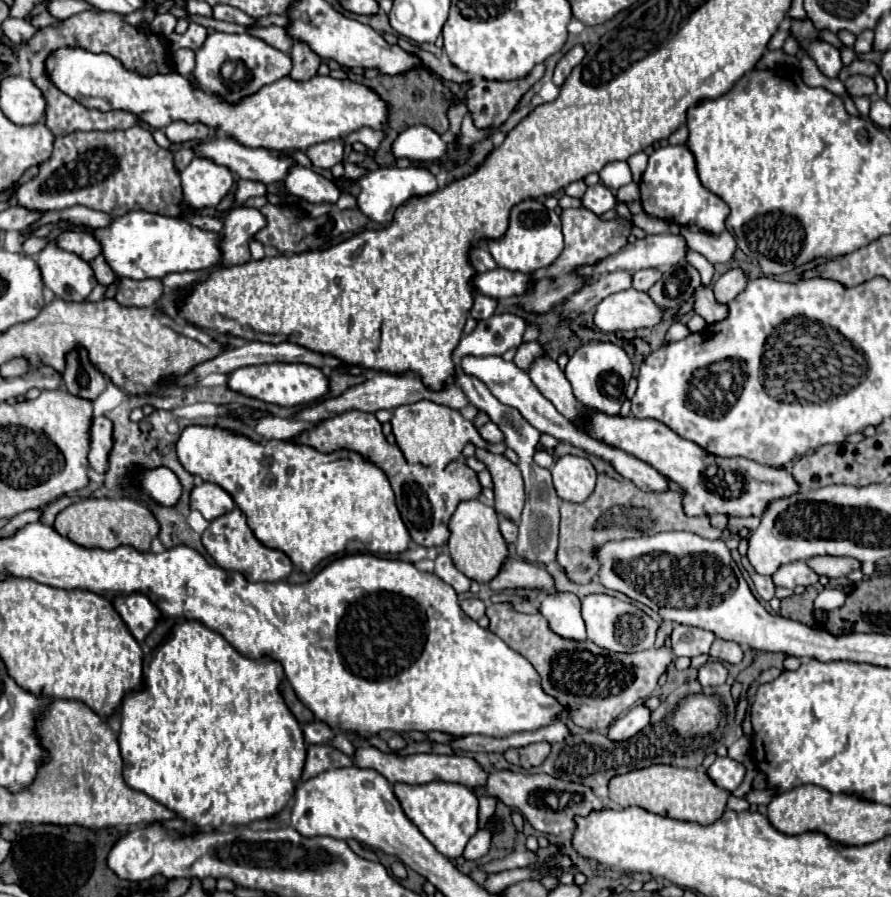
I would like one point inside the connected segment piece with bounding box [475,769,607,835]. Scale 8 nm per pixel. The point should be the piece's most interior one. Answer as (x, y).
(549, 805)

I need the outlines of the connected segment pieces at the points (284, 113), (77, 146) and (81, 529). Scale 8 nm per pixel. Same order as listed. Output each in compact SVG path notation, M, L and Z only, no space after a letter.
M65 47L47 59L47 73L53 83L79 101L85 107L111 111L125 109L139 117L153 129L165 129L171 121L201 121L209 127L217 127L235 137L241 145L263 147L263 149L299 149L329 141L343 139L361 127L385 129L389 125L389 103L369 89L367 85L355 83L351 79L333 79L315 75L309 81L293 81L283 77L273 85L265 85L261 93L247 97L241 105L225 105L219 97L205 93L203 89L193 89L189 79L179 73L141 77L127 71L115 57L105 53L95 55L85 49Z
M135 125L125 131L107 131L107 133L77 131L65 137L57 137L53 157L39 165L39 175L35 179L23 183L17 189L15 199L17 199L17 205L25 209L35 209L35 211L85 205L89 209L103 211L113 217L125 215L135 209L141 209L147 213L161 213L167 217L179 217L187 209L185 199L181 197L181 179L179 179L179 171L173 165L171 151L161 149L155 143L149 127L141 127L141 125Z
M121 497L121 499L81 499L79 503L69 505L63 509L53 523L53 529L67 537L69 541L81 547L99 547L99 549L115 549L119 545L131 545L135 549L149 551L151 541L159 533L159 525L153 513L135 499Z

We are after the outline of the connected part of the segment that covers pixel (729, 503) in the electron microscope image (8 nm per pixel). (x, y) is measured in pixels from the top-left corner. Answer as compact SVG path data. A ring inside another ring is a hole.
M583 411L579 415L579 421L579 429L591 435L593 439L649 463L659 473L665 473L665 477L679 483L685 491L683 505L685 513L689 515L725 513L729 517L759 517L769 501L777 497L789 497L789 493L795 493L799 489L797 481L793 481L793 477L789 477L785 469L765 467L743 457L713 457L711 453L705 453L697 443L677 437L677 433L673 433L667 425L657 419L637 419L631 415L621 417L607 415L601 411Z

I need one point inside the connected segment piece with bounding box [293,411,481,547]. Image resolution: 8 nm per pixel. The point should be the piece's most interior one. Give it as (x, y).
(426, 498)

